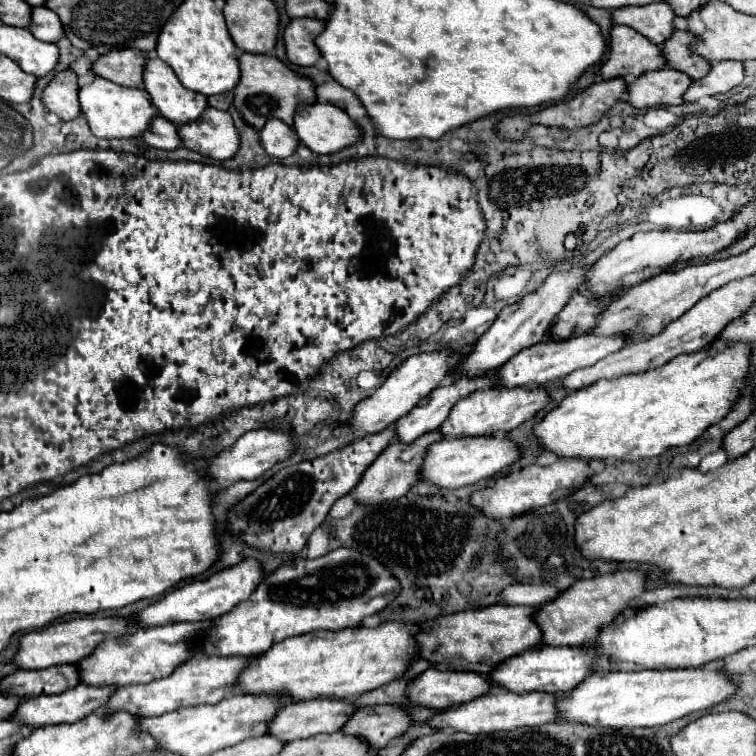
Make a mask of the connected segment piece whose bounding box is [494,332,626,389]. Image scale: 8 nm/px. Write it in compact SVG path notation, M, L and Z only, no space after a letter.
M549 332L546 338L528 349L522 349L518 355L514 355L510 361L506 361L502 367L496 369L494 377L496 377L496 389L516 389L516 387L540 387L546 385L554 379L562 379L564 375L582 369L582 367L590 367L596 361L604 359L606 355L620 351L626 347L626 339L624 337L596 337L596 335L582 335L582 337L572 337L568 341L557 341L553 339Z

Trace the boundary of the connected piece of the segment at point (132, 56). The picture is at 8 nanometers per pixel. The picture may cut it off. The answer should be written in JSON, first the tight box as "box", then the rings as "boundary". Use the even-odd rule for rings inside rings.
{"box":[94,49,148,87],"boundary":[[[114,49],[94,61],[94,73],[124,87],[142,87],[146,61],[148,57],[136,49]]]}

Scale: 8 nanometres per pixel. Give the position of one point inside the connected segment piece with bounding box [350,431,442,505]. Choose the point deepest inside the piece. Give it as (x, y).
(390, 476)

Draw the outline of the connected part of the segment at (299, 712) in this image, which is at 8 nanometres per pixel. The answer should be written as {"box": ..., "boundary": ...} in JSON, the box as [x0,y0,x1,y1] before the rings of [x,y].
{"box":[266,697,356,743],"boundary":[[[318,697],[312,701],[300,701],[300,703],[288,703],[282,709],[276,711],[276,715],[266,723],[268,731],[266,735],[272,735],[284,743],[290,743],[294,739],[306,739],[318,733],[336,733],[344,727],[348,717],[356,711],[356,707],[344,699],[326,699]]]}

